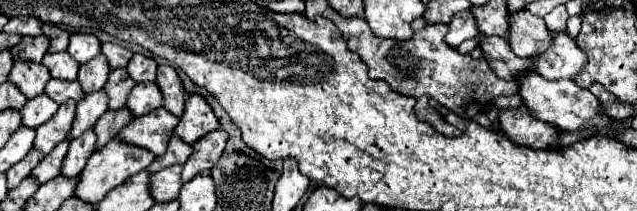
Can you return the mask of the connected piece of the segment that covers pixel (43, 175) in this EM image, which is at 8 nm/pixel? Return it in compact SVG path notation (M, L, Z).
M68 140L60 142L50 154L46 154L46 156L38 162L38 166L32 170L32 174L36 176L36 180L38 180L40 184L44 184L44 182L48 182L48 180L52 180L52 178L56 178L56 176L60 174L62 160L64 160L66 152L68 152Z

